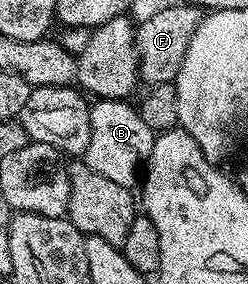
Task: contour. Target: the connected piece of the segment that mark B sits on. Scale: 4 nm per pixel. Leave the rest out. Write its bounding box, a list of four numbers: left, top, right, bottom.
[83,98,156,188]

